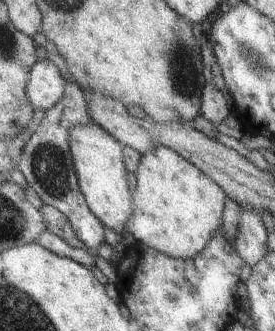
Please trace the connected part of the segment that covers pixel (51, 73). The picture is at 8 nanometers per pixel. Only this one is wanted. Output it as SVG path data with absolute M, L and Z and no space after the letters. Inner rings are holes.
M49 60L33 65L24 91L34 111L47 112L59 102L64 93L64 76Z

